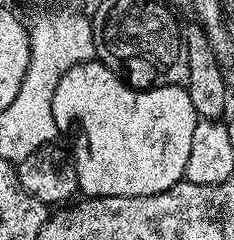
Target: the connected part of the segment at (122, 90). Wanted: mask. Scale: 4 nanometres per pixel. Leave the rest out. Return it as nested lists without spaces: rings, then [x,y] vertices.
[[[78,63],[65,73],[65,77],[61,77],[57,93],[53,93],[53,113],[60,128],[69,126],[71,119],[76,119],[83,126],[83,135],[75,139],[73,166],[77,173],[79,191],[84,196],[156,195],[184,182],[185,165],[189,165],[189,149],[193,145],[193,129],[200,120],[193,109],[193,101],[189,101],[186,86],[132,91],[104,63]]]

